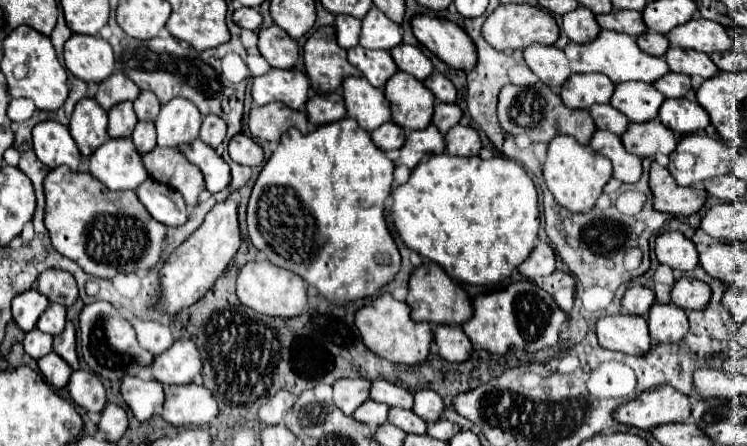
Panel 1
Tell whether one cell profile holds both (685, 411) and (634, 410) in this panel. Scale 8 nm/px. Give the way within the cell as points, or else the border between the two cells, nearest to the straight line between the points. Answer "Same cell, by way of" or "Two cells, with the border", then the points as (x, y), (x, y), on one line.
Same cell, by way of (660, 409)

